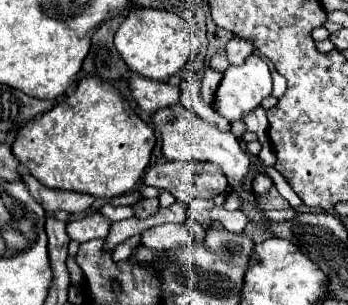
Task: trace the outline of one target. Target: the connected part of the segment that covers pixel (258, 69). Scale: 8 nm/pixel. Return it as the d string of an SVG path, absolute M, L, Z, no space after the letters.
M249 56L243 66L229 66L223 74L223 80L215 94L215 110L225 116L229 122L239 120L243 112L249 112L261 104L263 98L271 94L271 70L267 62L259 56Z

